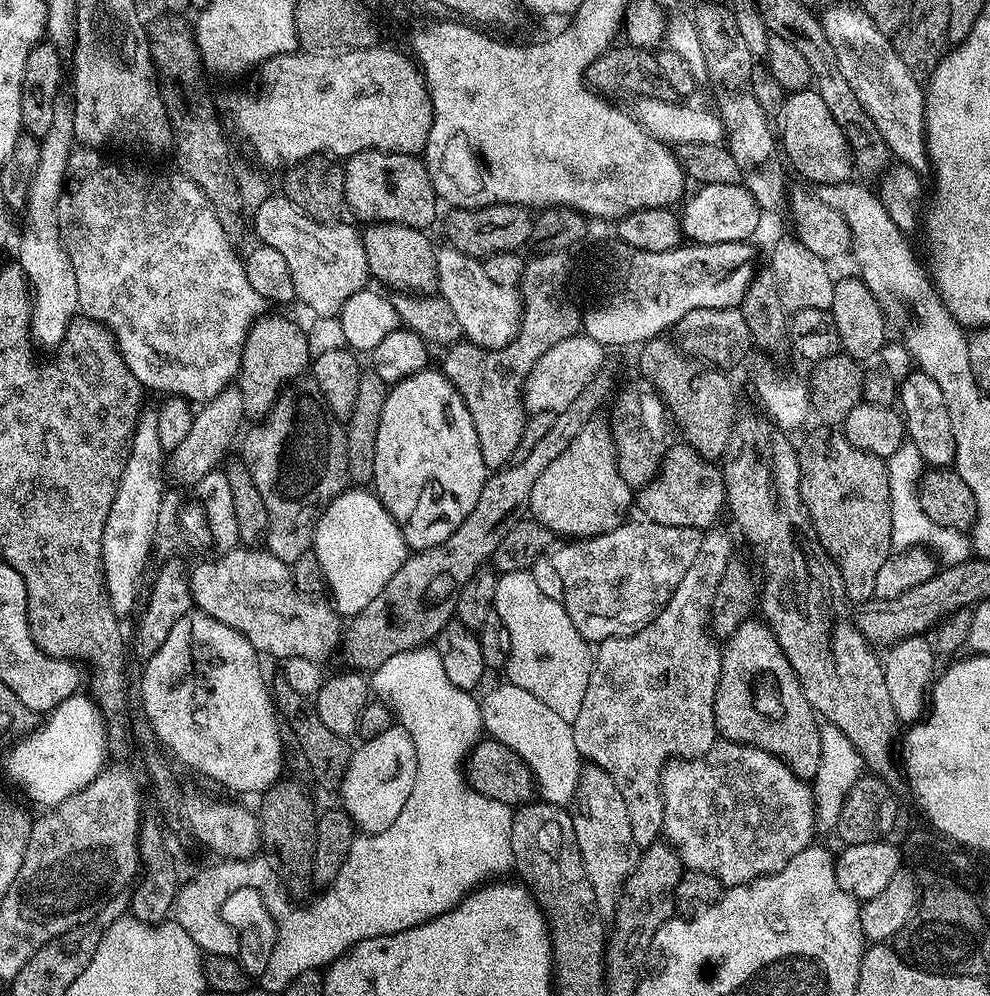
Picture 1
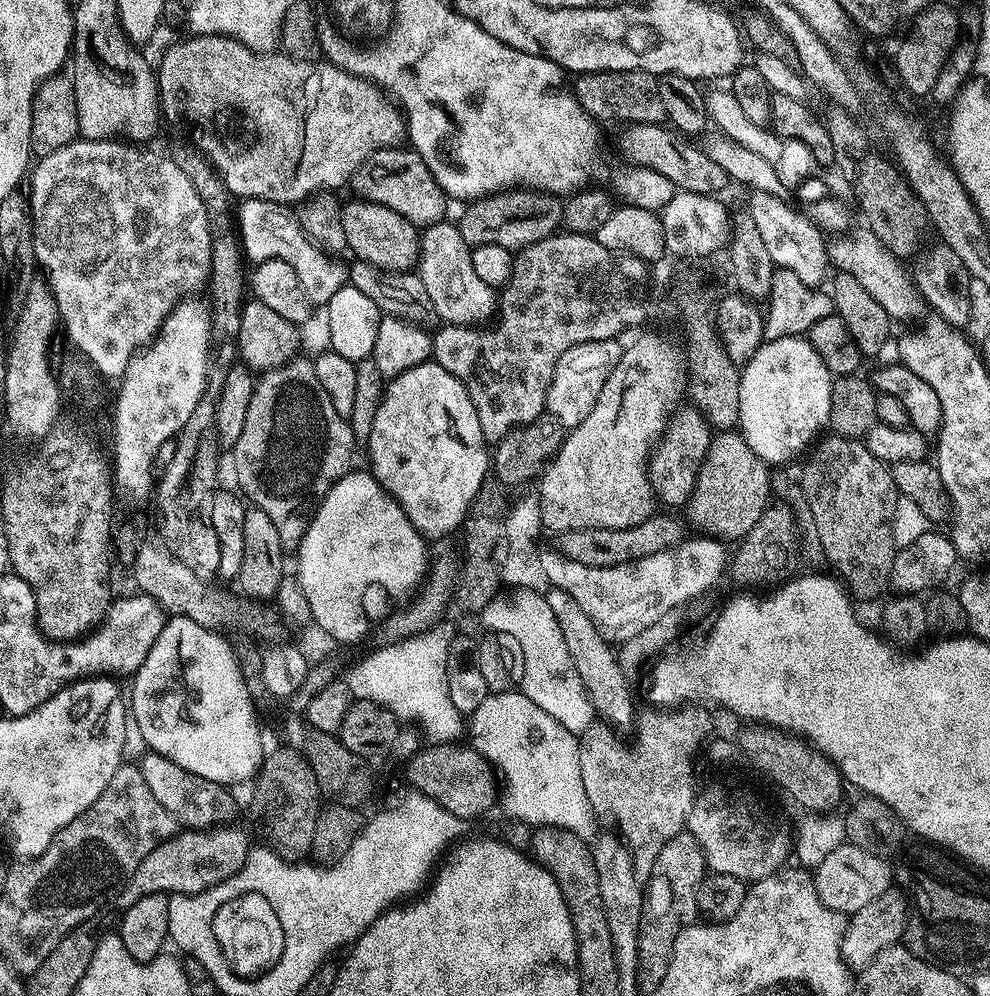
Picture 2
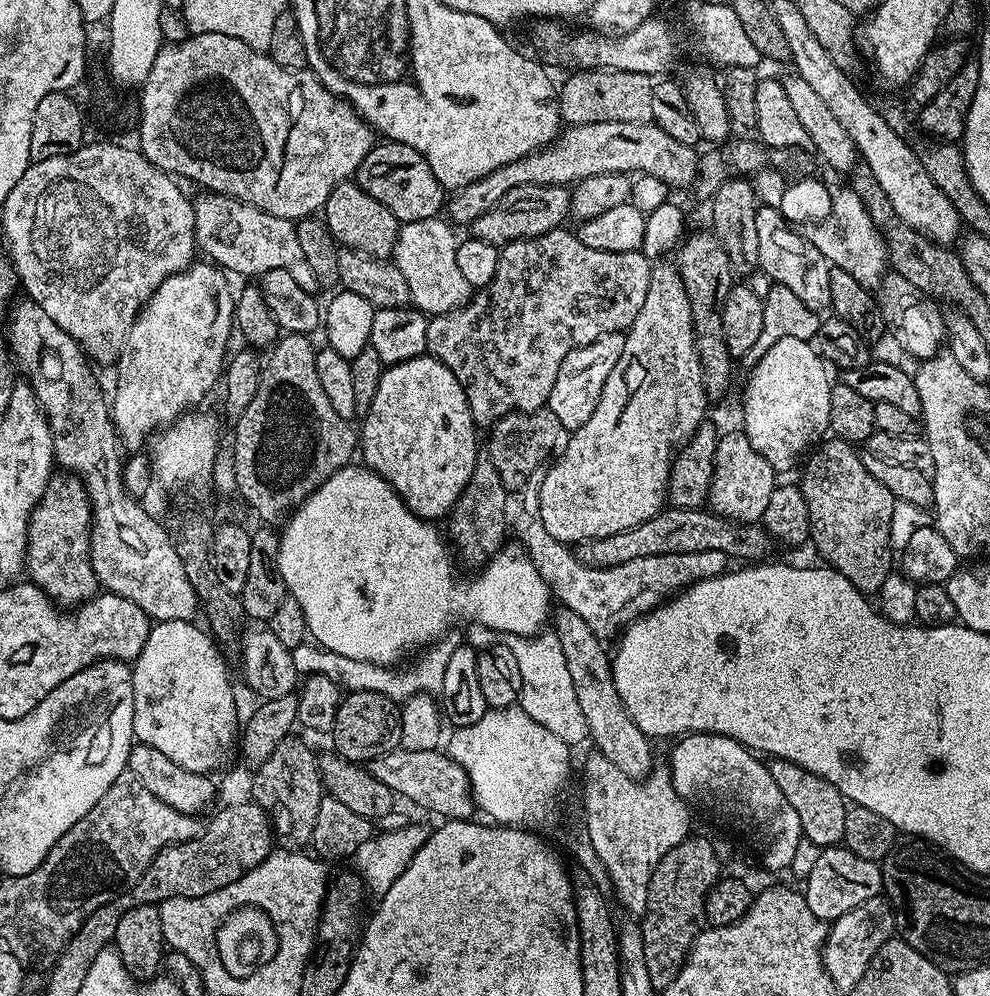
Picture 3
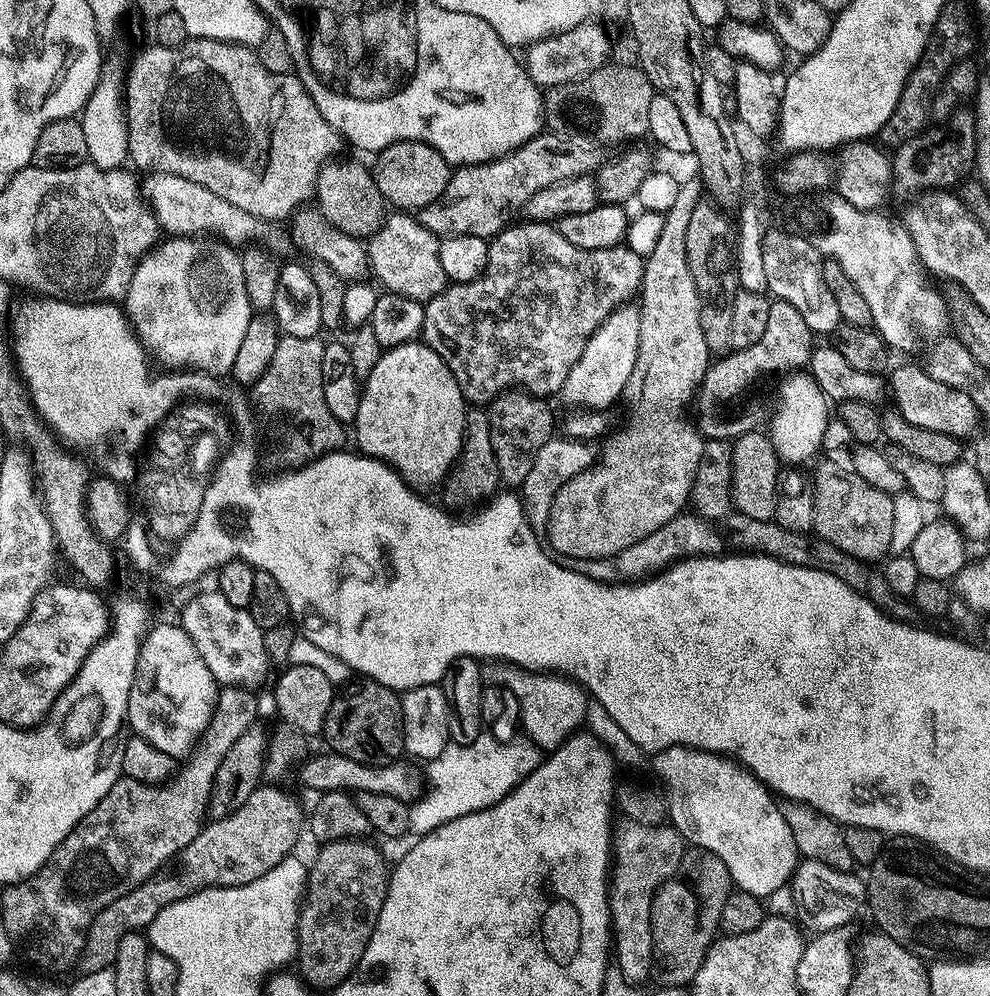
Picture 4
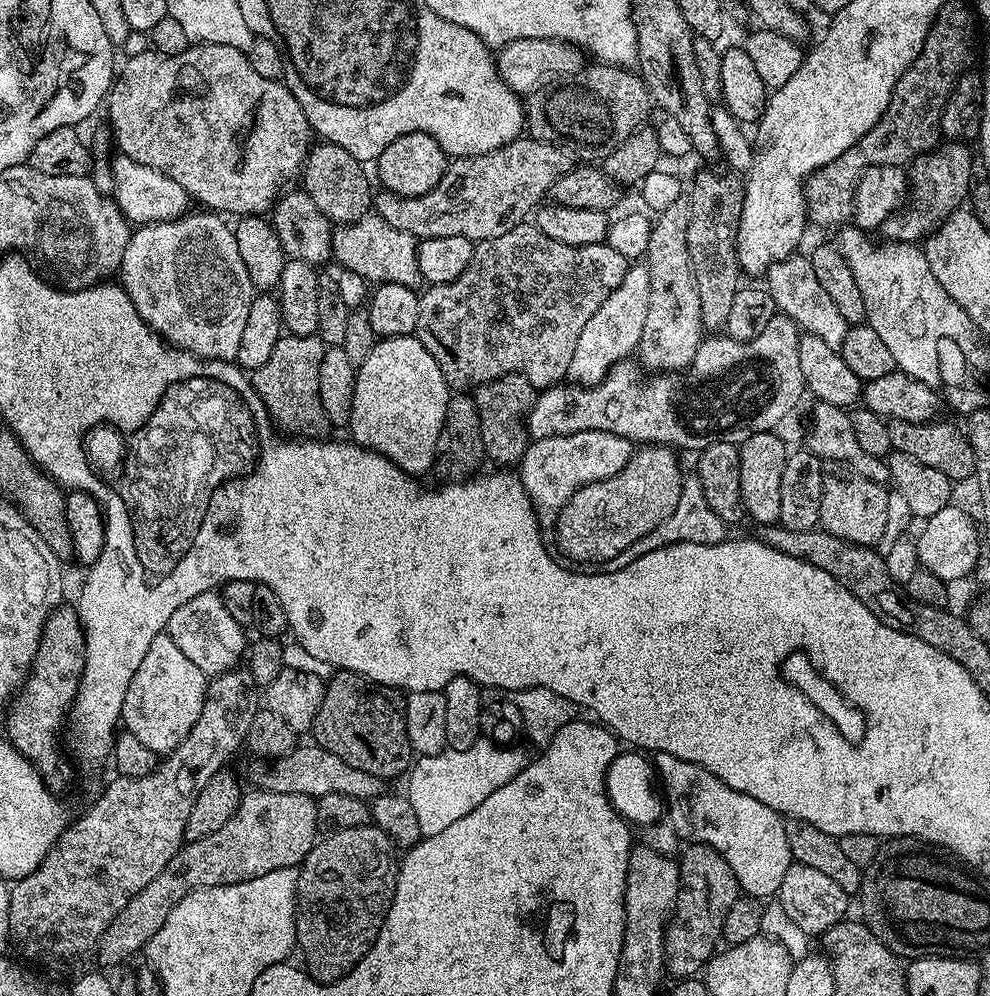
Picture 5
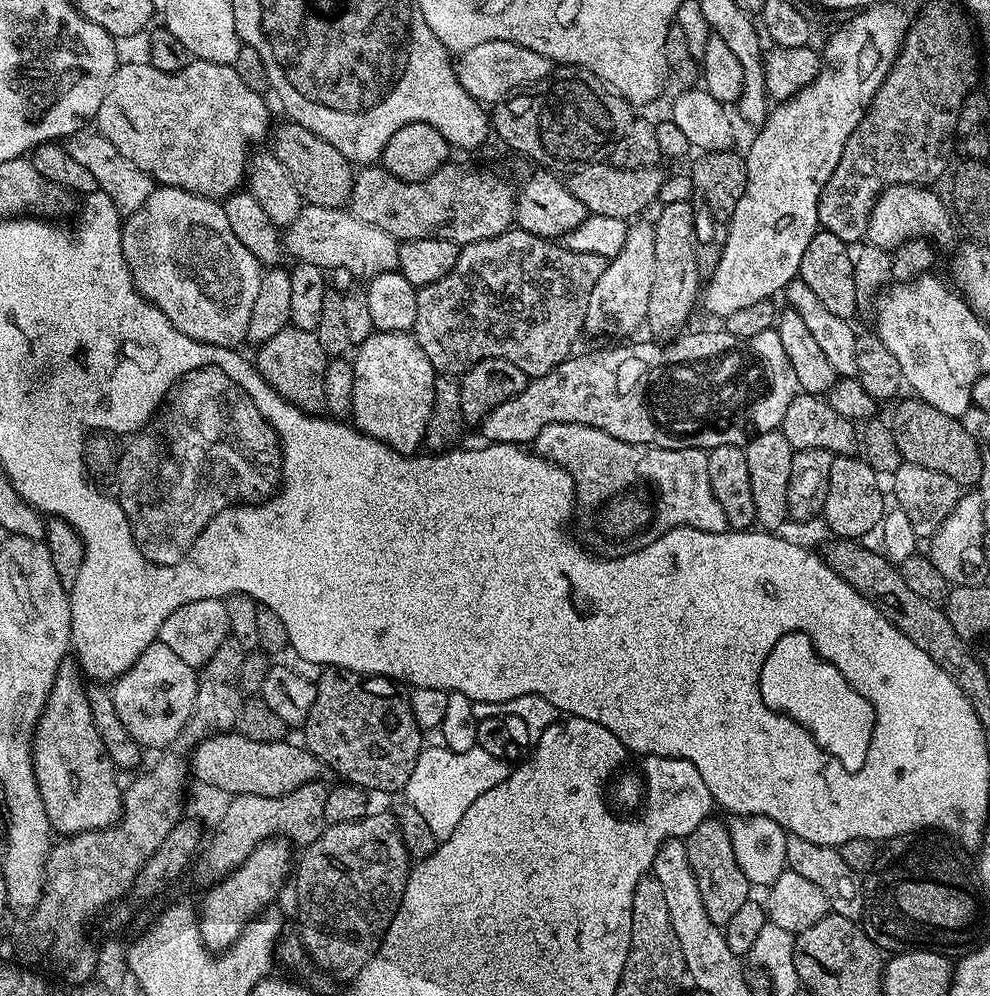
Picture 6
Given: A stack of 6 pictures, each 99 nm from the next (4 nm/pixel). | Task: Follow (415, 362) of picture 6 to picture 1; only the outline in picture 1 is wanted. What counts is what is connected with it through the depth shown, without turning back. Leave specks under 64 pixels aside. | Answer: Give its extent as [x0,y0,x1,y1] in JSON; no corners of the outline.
[371,371,490,550]

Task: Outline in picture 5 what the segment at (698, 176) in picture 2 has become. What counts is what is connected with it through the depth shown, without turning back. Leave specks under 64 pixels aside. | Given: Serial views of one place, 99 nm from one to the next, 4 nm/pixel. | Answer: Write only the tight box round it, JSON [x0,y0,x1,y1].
[375,138,570,242]

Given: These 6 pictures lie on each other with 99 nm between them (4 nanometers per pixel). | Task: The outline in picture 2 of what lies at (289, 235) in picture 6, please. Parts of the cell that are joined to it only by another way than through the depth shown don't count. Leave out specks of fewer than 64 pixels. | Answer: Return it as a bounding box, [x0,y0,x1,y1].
[418,223,498,326]

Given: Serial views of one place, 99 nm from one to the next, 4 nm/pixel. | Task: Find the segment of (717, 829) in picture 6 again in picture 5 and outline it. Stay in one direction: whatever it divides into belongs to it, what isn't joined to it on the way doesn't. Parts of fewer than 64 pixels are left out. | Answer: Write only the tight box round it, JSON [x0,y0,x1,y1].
[664,843,742,978]

